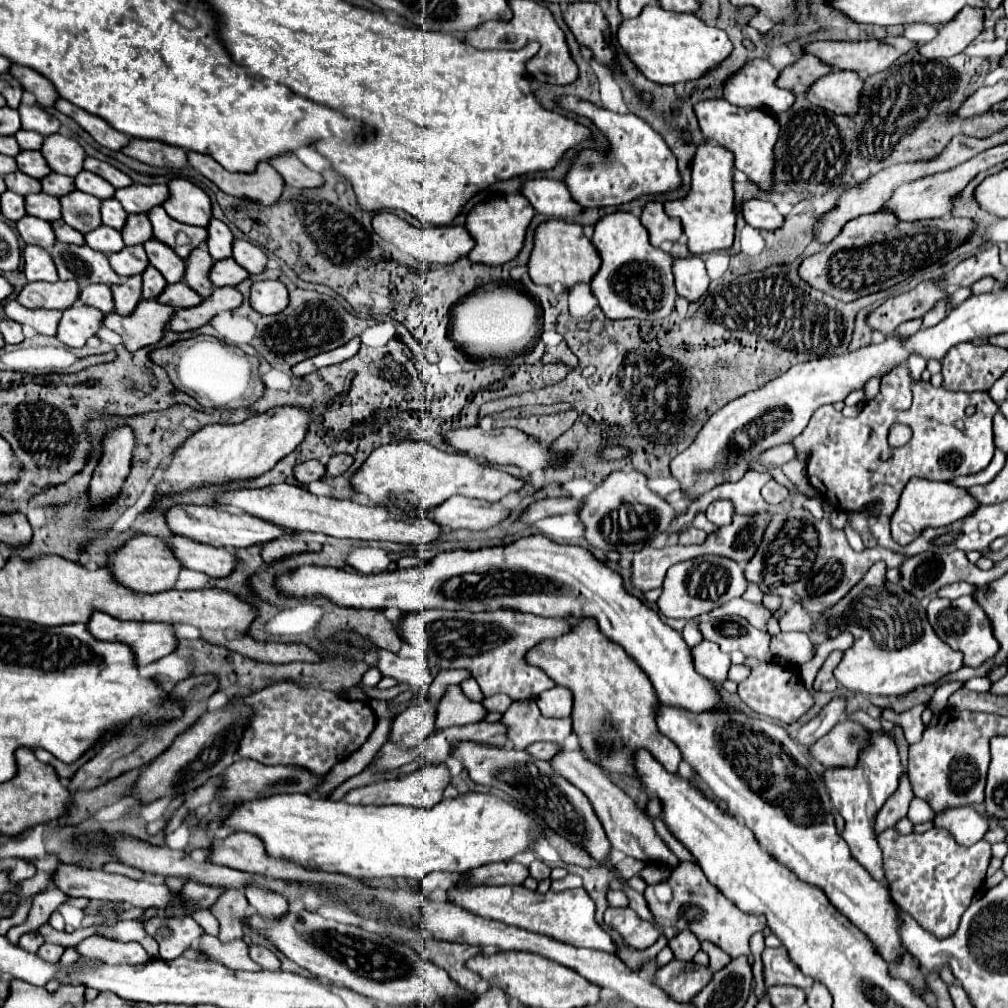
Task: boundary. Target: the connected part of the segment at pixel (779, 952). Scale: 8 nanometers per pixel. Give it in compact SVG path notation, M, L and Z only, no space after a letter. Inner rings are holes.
M783 947L763 951L763 977L767 987L795 985L801 989L809 989L813 985L813 979L803 975L801 969L789 961L787 951Z

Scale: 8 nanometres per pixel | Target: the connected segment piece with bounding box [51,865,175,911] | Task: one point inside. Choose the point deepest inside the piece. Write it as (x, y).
(75, 881)

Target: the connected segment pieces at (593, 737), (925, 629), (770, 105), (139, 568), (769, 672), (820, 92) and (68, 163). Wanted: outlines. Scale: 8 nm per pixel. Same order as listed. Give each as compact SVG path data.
M593 617L575 619L569 633L541 641L525 657L529 665L539 667L557 685L573 693L573 731L589 759L611 773L633 775L633 751L645 747L667 771L677 771L679 749L655 729L655 717L651 717L651 705L659 699L649 677L621 645L611 643L601 633Z
M883 561L871 565L841 601L823 611L813 631L825 631L823 637L837 637L841 631L853 635L853 645L843 651L843 659L833 671L839 685L861 693L905 695L957 671L963 665L963 655L935 635L919 599L905 591L901 583L887 581L885 571Z
M751 59L737 73L725 79L723 97L749 109L763 109L767 113L781 113L793 105L793 93L775 87L779 71L767 59Z
M135 535L133 539L125 541L117 551L107 553L107 565L105 565L115 581L135 593L161 593L175 587L177 575L179 575L179 561L173 557L171 549L163 545L163 539L149 537L149 535Z
M746 657L743 664L751 667L751 675L743 683L739 683L739 697L755 713L779 719L783 723L791 723L791 721L799 719L813 705L813 697L807 693L807 689L799 681L799 675L797 675L795 669L761 663L761 661L749 659L749 657Z
M833 69L807 89L807 101L837 115L851 115L857 111L861 89L863 79L857 73Z
M53 133L45 137L41 155L55 173L75 177L83 169L83 159L85 159L83 147L75 139L65 137L61 133Z

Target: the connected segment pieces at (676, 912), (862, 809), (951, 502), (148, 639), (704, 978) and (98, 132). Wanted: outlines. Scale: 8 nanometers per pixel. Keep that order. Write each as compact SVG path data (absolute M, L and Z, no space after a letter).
M681 861L677 865L677 875L673 875L667 885L671 887L673 891L673 897L663 903L655 897L655 893L651 893L651 885L645 889L645 901L649 905L649 911L653 913L657 925L663 929L663 935L667 939L675 937L679 931L683 929L689 929L693 931L699 941L711 941L715 943L717 947L721 947L727 955L731 957L737 957L737 955L747 955L749 963L753 965L753 957L749 953L749 937L755 933L755 931L763 931L765 929L765 921L763 917L757 917L757 915L749 915L749 913L743 913L739 907L733 905L733 901L727 901L727 897L723 897L723 893L719 893L705 877L703 877L703 871L699 869L697 863L693 861Z
M871 731L869 735L871 735L871 739L861 749L859 761L855 763L855 767L833 767L833 769L827 767L827 769L823 769L823 781L829 789L829 795L831 795L831 801L837 809L837 813L845 819L845 831L841 835L847 841L851 855L875 879L885 883L883 869L881 869L881 853L879 853L879 845L875 841L873 823L875 823L875 815L879 813L879 809L897 791L901 777L905 775L905 767L901 765L893 733L881 735L877 731Z
M913 477L911 481L907 481L907 485L899 497L899 505L897 505L895 513L891 515L893 541L899 545L907 545L915 537L919 537L919 533L923 533L923 529L949 525L951 521L957 521L959 517L967 517L967 513L975 511L975 507L979 507L979 503L973 497L969 497L969 493L965 489L947 485L947 483L939 483L939 481Z
M95 611L91 613L87 621L87 631L97 639L97 641L119 641L131 647L135 665L147 665L153 663L169 653L173 653L177 645L177 637L173 635L173 627L169 623L139 623L139 621L119 621L115 617L109 617L107 613Z
M673 959L657 971L653 981L661 989L667 989L675 1001L691 1001L711 981L711 977L713 973L709 967L697 965L693 961Z
M59 97L55 101L55 109L61 111L61 113L65 113L65 115L69 115L71 119L75 119L99 145L103 145L107 149L119 151L129 141L127 135L123 135L117 129L113 129L105 119L101 119L97 115L91 115L91 113L87 113L83 109L79 109L77 105L73 105L71 101L67 101L63 97Z

